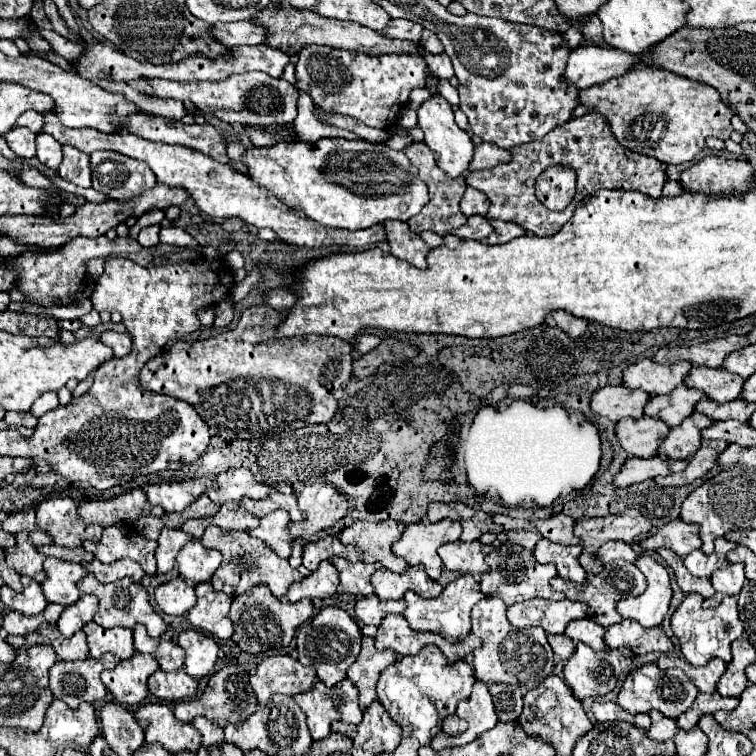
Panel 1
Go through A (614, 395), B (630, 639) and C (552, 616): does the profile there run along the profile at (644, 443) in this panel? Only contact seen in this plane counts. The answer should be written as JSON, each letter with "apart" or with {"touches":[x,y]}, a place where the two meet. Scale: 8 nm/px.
{"A":{"touches":[629,417]},"B":"apart","C":"apart"}

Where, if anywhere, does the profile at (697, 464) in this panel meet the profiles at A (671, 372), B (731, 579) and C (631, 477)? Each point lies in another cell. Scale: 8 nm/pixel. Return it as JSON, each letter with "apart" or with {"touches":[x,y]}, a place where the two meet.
{"A":"apart","B":"apart","C":{"touches":[673,472]}}

